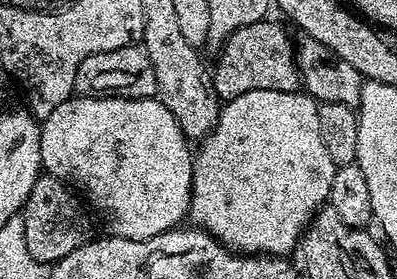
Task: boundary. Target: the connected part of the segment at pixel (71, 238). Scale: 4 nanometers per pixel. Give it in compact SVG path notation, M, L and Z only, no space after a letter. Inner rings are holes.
M42 175L38 177L35 187L31 187L31 195L27 195L19 216L25 228L27 247L36 261L62 261L68 253L84 245L87 240L85 213L69 192L71 189L66 182L57 177Z

